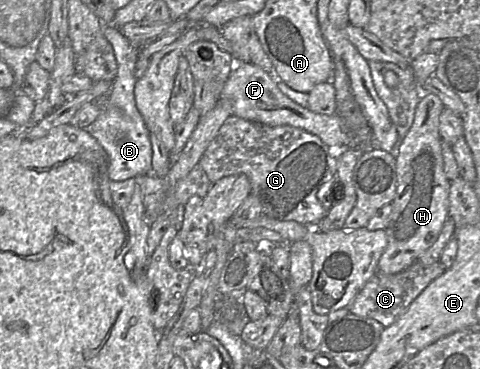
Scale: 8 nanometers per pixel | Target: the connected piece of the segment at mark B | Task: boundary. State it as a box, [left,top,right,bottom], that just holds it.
[84,26,152,181]

